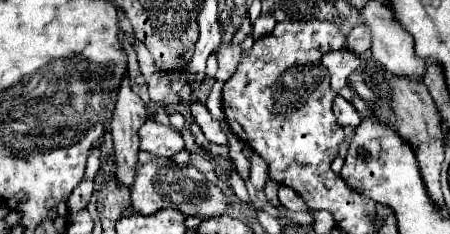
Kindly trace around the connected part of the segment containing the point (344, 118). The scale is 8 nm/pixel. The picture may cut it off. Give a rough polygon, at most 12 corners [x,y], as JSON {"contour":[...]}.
{"contour":[[340,95],[334,115],[342,127],[360,123],[358,111]]}

